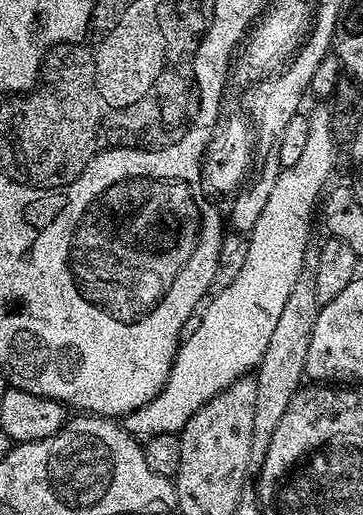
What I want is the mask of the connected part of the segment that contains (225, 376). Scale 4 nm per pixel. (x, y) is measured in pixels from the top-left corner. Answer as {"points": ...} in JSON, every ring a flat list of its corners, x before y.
{"points":[[324,105,316,106,320,107,308,115,310,137,302,154,296,164,281,170,258,221,247,236,246,265,242,265,238,277,234,277,230,285,219,288,207,300,203,308,204,320,183,336,161,391,146,405,123,416,122,426,130,434,137,437,177,434,198,408,235,379,245,378,260,366,262,353,266,353,266,344,286,305,286,297,290,297,290,289,294,289,294,281,298,281,298,273,302,273,304,254,310,246,308,233,312,227,312,213,318,207,312,202,312,195,323,183,331,153,338,148,331,110]]}

